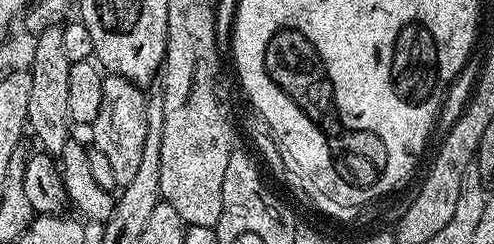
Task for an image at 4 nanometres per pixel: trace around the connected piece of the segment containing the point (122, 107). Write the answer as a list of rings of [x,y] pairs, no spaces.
[[[109,74],[102,85],[102,109],[90,125],[95,150],[110,161],[117,185],[129,183],[136,176],[138,165],[142,161],[142,145],[146,145],[146,95],[137,84],[120,75]]]

